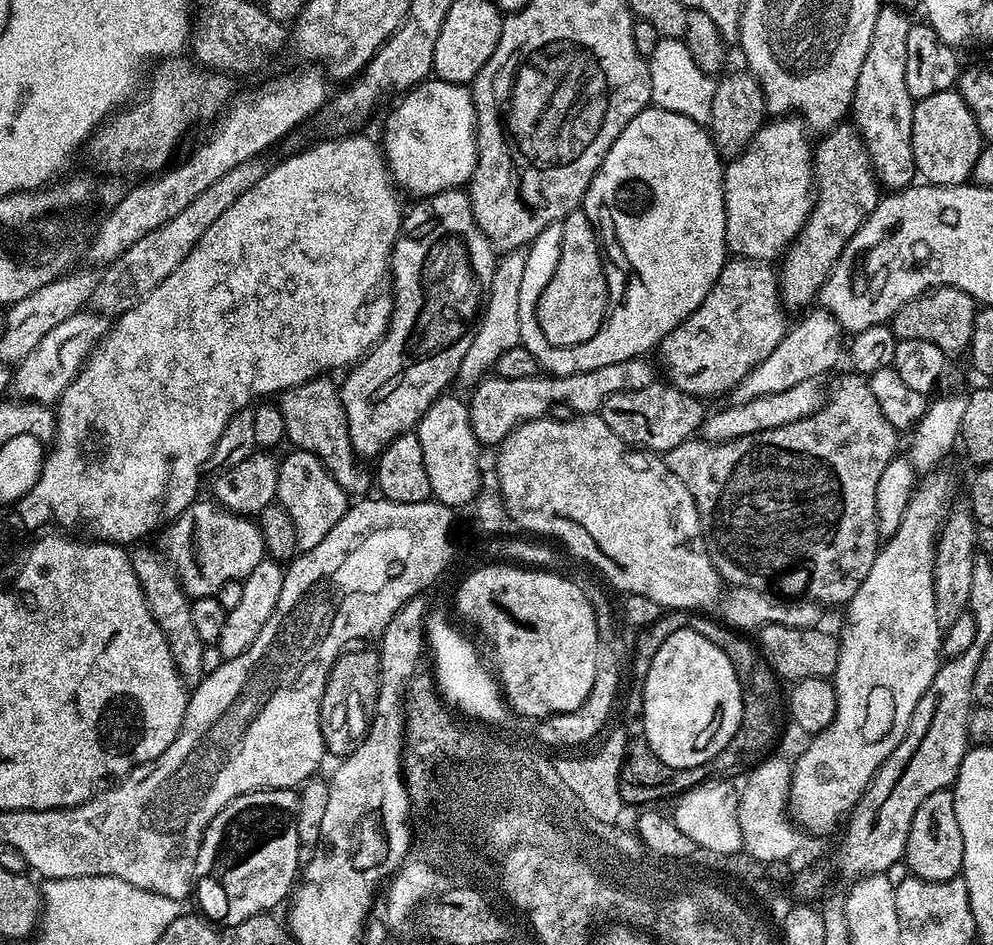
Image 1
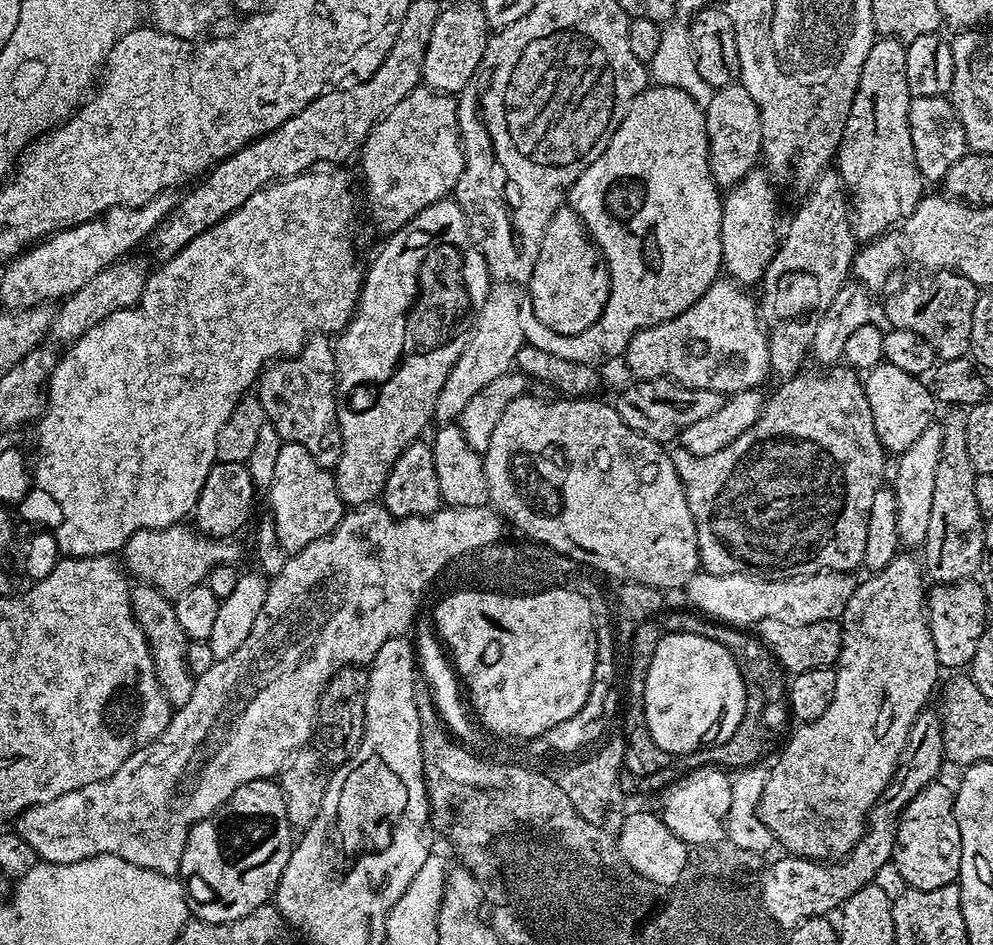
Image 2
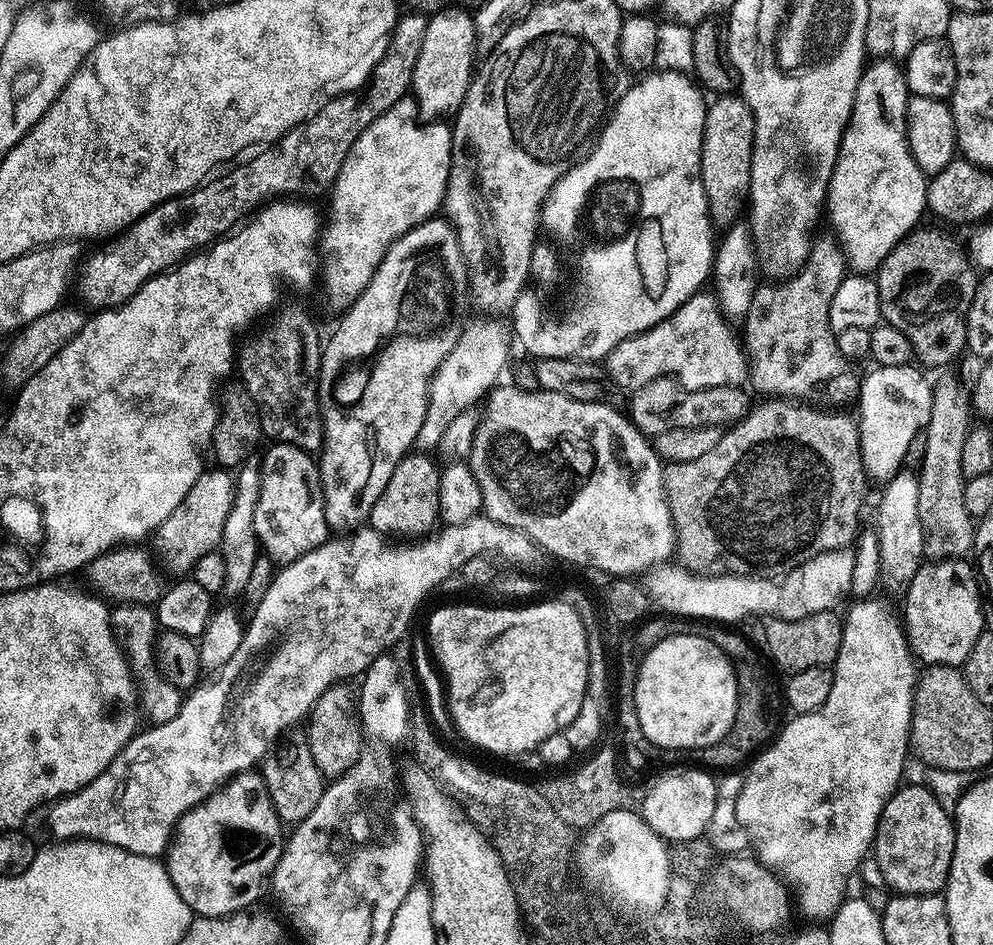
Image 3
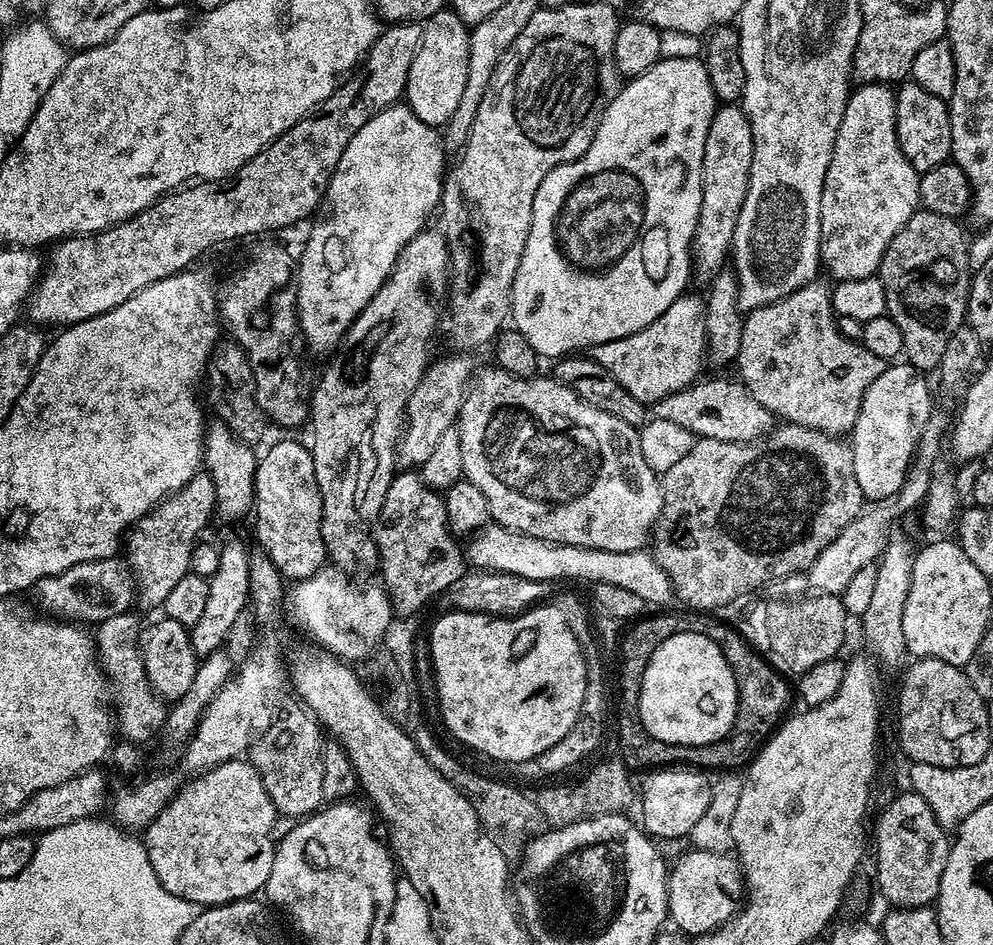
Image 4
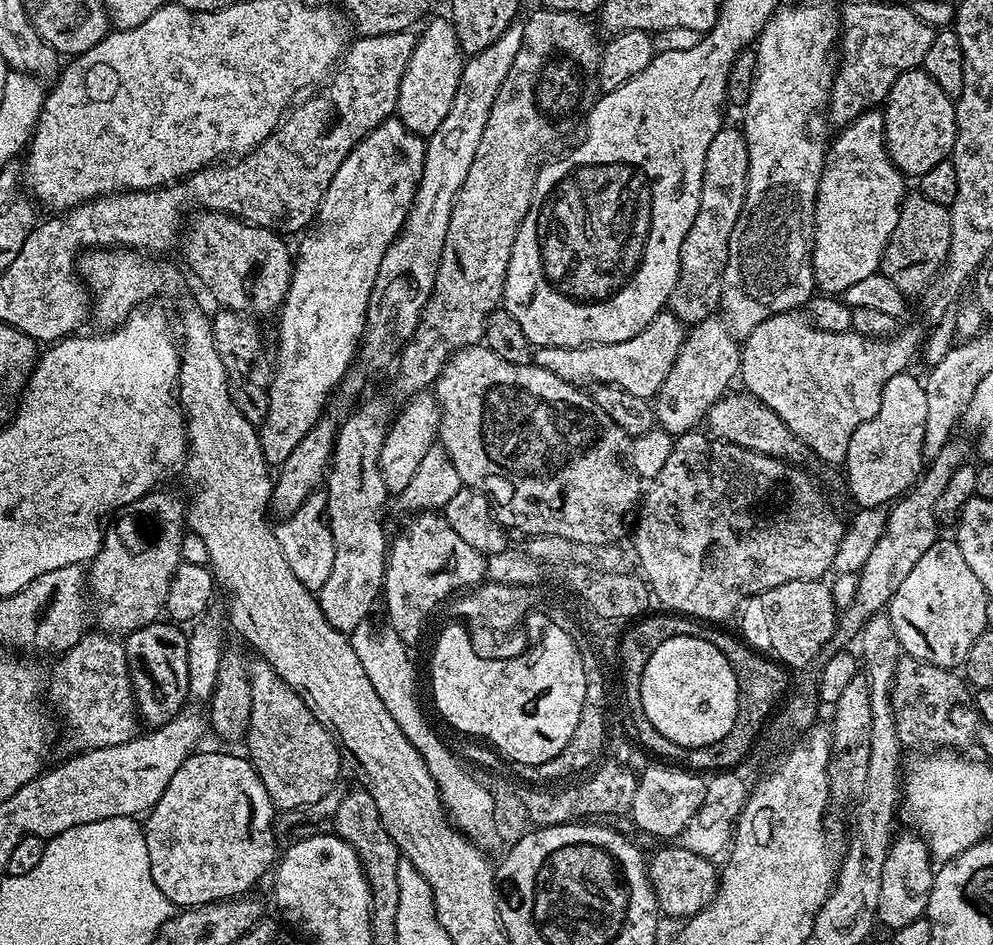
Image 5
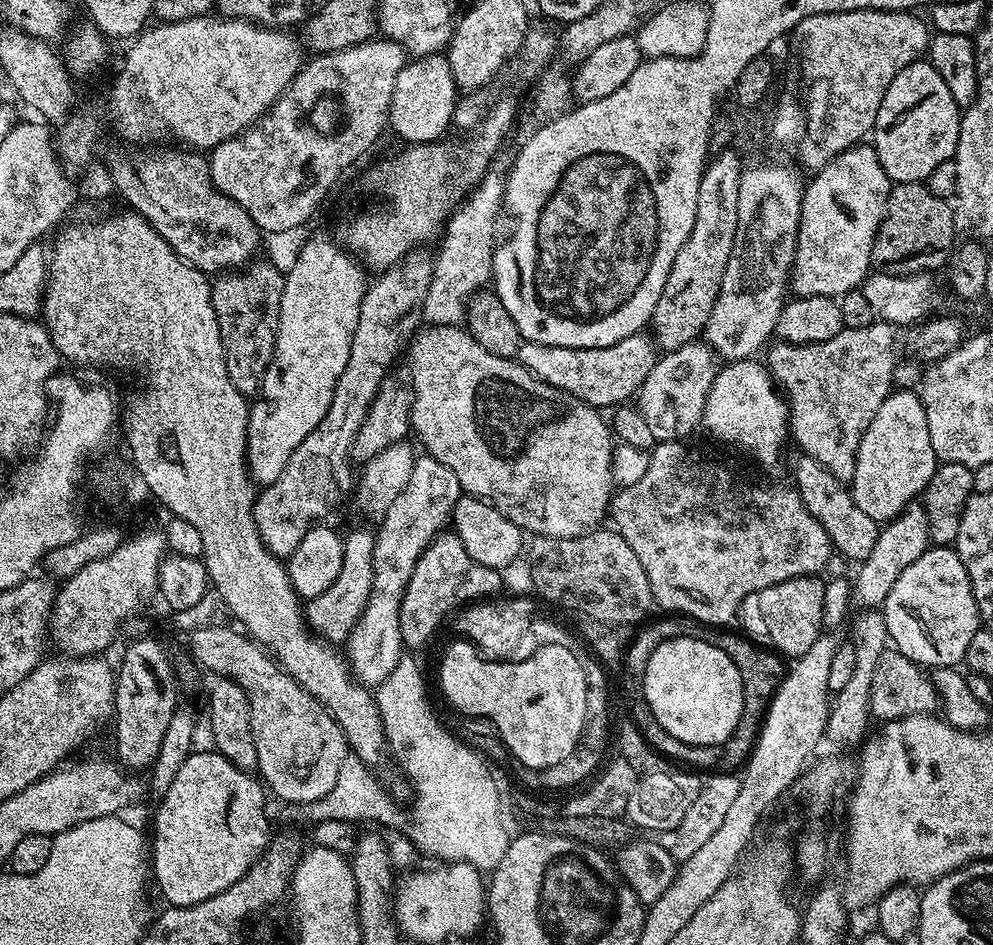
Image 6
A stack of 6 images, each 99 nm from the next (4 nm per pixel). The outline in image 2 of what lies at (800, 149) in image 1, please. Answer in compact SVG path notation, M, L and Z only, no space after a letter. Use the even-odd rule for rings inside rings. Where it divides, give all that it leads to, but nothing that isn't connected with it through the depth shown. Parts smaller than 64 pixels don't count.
M753 170L746 178L739 180L734 187L727 189L722 200L722 222L720 223L720 245L722 254L720 262L727 279L741 285L759 285L763 281L766 270L774 258L778 247L778 228L776 232L776 188L773 177L764 170Z

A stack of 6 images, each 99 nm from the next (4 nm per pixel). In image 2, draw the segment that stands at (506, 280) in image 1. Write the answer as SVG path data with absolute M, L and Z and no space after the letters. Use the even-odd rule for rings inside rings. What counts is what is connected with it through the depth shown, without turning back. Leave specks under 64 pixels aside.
M496 286L489 291L482 310L476 315L476 324L468 336L466 346L454 362L442 390L438 394L435 419L440 422L459 421L462 410L466 410L466 402L482 390L482 386L490 386L494 378L509 375L515 365L518 350L524 345L524 320L520 316L520 300L513 289L508 286Z

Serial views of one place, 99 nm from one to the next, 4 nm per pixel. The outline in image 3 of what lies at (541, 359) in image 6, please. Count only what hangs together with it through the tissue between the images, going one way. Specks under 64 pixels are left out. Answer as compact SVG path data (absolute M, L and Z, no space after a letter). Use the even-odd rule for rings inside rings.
M701 290L695 292L689 300L682 302L674 314L670 314L662 322L658 322L645 332L623 340L614 346L612 353L606 357L608 364L607 379L620 388L635 390L642 388L655 380L671 378L682 388L713 388L714 386L740 386L748 380L748 357L742 347L741 341L732 333L733 328L720 313L720 304L711 291Z

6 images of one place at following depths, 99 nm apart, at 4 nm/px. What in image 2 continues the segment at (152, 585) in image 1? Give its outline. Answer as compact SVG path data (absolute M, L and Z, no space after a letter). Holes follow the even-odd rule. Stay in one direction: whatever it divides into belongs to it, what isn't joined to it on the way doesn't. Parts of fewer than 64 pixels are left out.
M137 583L132 588L131 594L132 617L140 627L148 643L149 651L152 652L152 665L156 671L160 689L173 709L186 706L186 702L190 702L194 675L185 660L186 637L178 626L178 620L174 618L173 601L163 596L157 588L149 588L142 583Z

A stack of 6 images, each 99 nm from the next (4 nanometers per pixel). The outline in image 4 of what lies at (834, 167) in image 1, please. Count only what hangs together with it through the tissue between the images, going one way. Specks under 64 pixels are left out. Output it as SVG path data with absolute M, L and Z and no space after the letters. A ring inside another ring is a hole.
M820 278L812 280L806 286L802 286L796 290L794 294L790 294L778 302L767 304L761 308L756 308L753 312L747 313L747 315L744 316L742 346L740 347L739 354L736 355L735 363L737 365L740 364L741 377L739 376L739 379L742 381L744 387L748 389L748 393L750 393L759 404L766 406L766 410L771 412L773 417L780 419L781 416L782 419L789 420L789 425L795 426L801 424L807 428L825 432L827 436L840 438L845 434L851 433L854 422L860 417L860 407L864 401L864 392L870 386L870 382L874 382L874 378L878 378L878 374L884 372L886 361L882 358L878 358L878 354L870 354L870 350L866 350L863 344L846 338L840 333L838 317L836 313L832 311L832 293L829 285L824 285L822 280L823 279Z

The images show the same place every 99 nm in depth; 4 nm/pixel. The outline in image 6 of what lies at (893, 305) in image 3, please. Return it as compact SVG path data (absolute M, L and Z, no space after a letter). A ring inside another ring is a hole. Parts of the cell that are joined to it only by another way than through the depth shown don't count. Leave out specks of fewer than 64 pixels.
M927 183L893 184L874 238L872 268L891 276L914 276L931 273L931 268L940 268L943 264L945 267L958 240L952 209L953 205L935 196Z

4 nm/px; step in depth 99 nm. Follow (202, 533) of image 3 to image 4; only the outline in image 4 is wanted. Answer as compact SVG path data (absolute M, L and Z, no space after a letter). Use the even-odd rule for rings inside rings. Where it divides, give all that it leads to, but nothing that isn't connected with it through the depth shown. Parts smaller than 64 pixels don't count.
M207 471L197 472L186 486L182 486L177 492L171 492L165 500L154 505L147 514L137 520L132 525L126 536L126 564L132 573L134 581L134 596L144 608L159 609L166 602L166 594L182 582L182 578L190 572L190 554L194 546L201 539L200 531L208 524L208 519L213 519L216 511L216 495L214 494L214 484L209 478Z

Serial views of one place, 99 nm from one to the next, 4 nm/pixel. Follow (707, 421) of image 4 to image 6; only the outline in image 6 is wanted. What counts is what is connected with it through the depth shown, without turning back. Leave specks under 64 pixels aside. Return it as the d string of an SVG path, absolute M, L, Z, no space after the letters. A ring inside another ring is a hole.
M803 454L797 455L797 457L792 464L793 478L791 477L791 479L794 481L796 491L800 493L806 510L810 510L810 514L814 514L814 518L818 518L822 530L826 530L833 549L839 555L841 552L846 559L853 560L853 562L865 560L870 554L870 550L874 550L874 542L878 542L881 525L874 518L870 518L870 514L858 510L849 485L845 481L834 478L822 466L822 462Z

